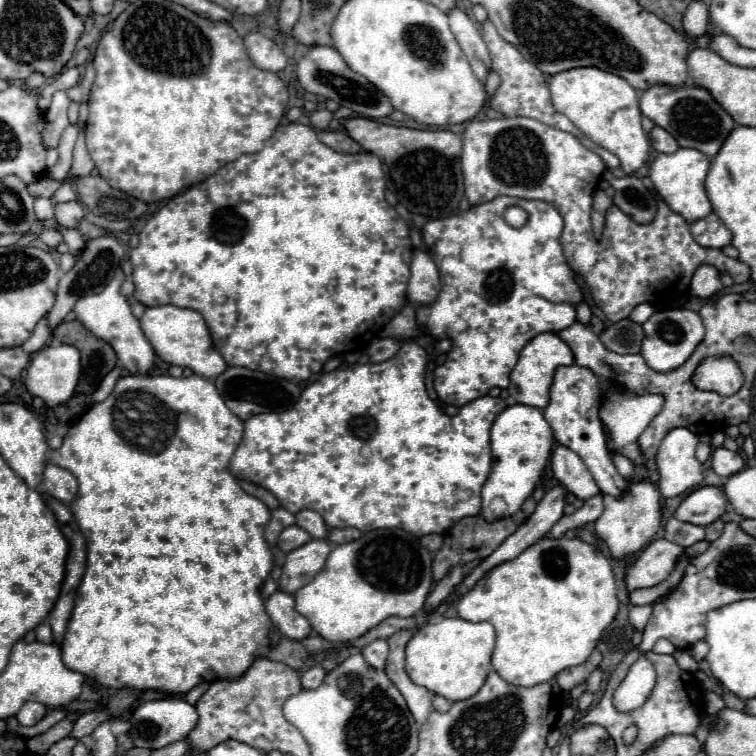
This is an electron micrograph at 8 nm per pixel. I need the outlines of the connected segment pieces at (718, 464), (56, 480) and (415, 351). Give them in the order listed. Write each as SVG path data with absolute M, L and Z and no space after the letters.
M714 448L712 452L712 470L718 476L732 476L744 468L744 458L738 452L730 452L726 448Z
M48 462L44 470L44 490L50 496L58 498L60 502L70 504L76 494L76 478L72 476L72 472L64 468L56 468L56 464Z
M404 342L394 358L380 362L380 364L360 364L350 366L344 370L324 372L316 382L312 382L308 388L302 390L300 400L294 404L288 412L268 412L260 416L252 416L244 422L244 438L234 452L230 460L230 472L240 480L250 480L258 486L264 486L270 490L282 508L288 508L288 512L296 514L302 508L312 508L320 512L328 528L358 528L362 532L378 530L378 528L402 528L414 536L426 536L426 534L442 534L446 532L454 522L458 522L464 516L476 516L480 514L480 490L486 482L492 466L492 454L490 454L490 426L494 418L506 408L506 402L502 398L482 396L474 402L462 406L456 416L446 416L442 410L430 400L424 384L424 372L426 372L426 352L414 342Z

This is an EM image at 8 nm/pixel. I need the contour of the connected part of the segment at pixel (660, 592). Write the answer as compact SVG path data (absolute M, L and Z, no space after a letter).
M682 554L682 556L678 558L678 562L676 562L674 572L668 576L668 580L664 580L662 584L654 586L654 588L634 590L634 592L630 594L630 602L632 602L632 604L636 604L636 606L644 606L644 604L654 604L658 598L662 598L662 596L670 594L670 592L676 588L676 584L682 580L682 574L684 574L686 566L688 566L688 556L686 556L686 554Z

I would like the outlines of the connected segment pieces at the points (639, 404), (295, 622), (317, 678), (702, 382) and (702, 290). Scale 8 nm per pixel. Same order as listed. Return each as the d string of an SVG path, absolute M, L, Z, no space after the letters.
M622 390L608 392L604 404L600 406L600 420L602 420L604 430L606 430L608 450L624 454L634 464L642 464L642 454L638 448L638 436L646 430L646 426L652 422L652 418L662 410L662 402L664 402L662 396L656 396L656 394L636 396L636 394L628 394Z
M276 590L268 600L266 600L266 612L272 620L272 624L290 640L302 640L310 634L310 622L294 610L296 602L294 596L288 592Z
M314 666L302 674L302 686L304 688L318 688L322 684L324 676L326 676L326 672L320 666Z
M706 358L694 374L694 384L702 390L714 390L722 396L730 396L740 390L744 378L738 364L730 358Z
M700 266L696 272L694 272L694 278L692 278L692 284L690 284L690 290L694 296L698 298L714 298L720 290L722 290L722 282L720 282L720 272L714 268L714 266Z

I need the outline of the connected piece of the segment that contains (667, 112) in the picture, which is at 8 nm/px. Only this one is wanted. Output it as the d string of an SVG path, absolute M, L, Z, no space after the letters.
M652 86L640 98L640 110L656 126L668 130L682 148L694 148L706 156L714 156L724 144L730 130L736 122L722 110L722 106L710 96L708 90L696 86L670 88L670 86Z

